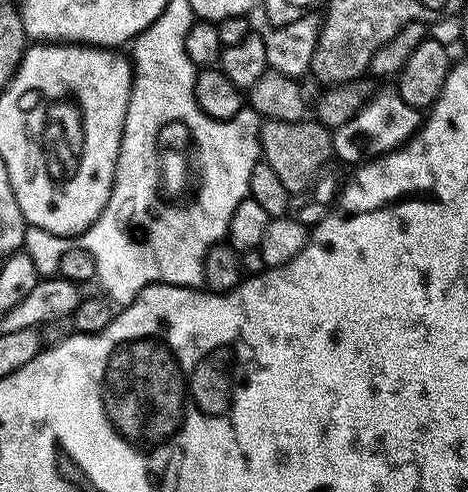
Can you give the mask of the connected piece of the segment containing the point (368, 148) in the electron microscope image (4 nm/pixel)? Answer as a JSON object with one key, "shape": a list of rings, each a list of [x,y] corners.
{"shape":[[[379,90],[353,119],[345,122],[345,126],[334,129],[333,152],[336,157],[340,156],[345,163],[355,166],[364,158],[386,156],[396,148],[403,147],[419,131],[420,127],[420,109],[409,106],[409,102],[405,102],[399,97],[398,91],[383,92],[383,90]]]}

